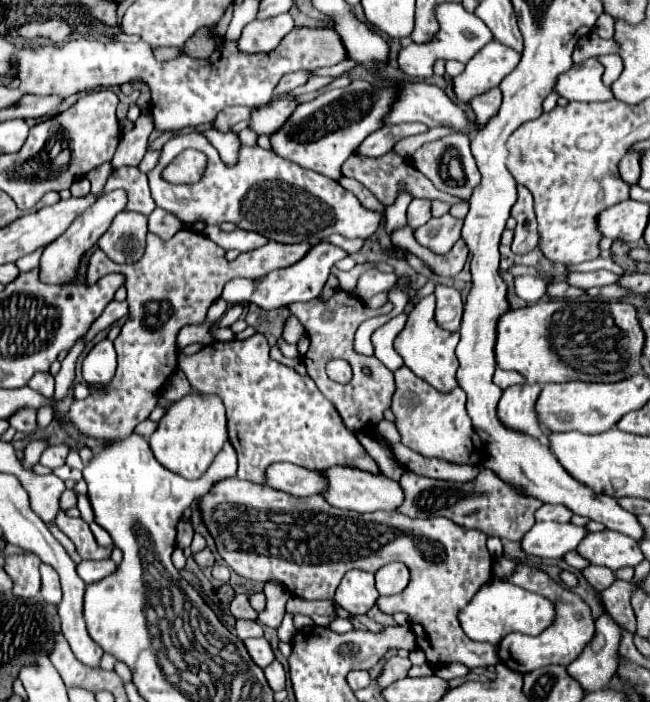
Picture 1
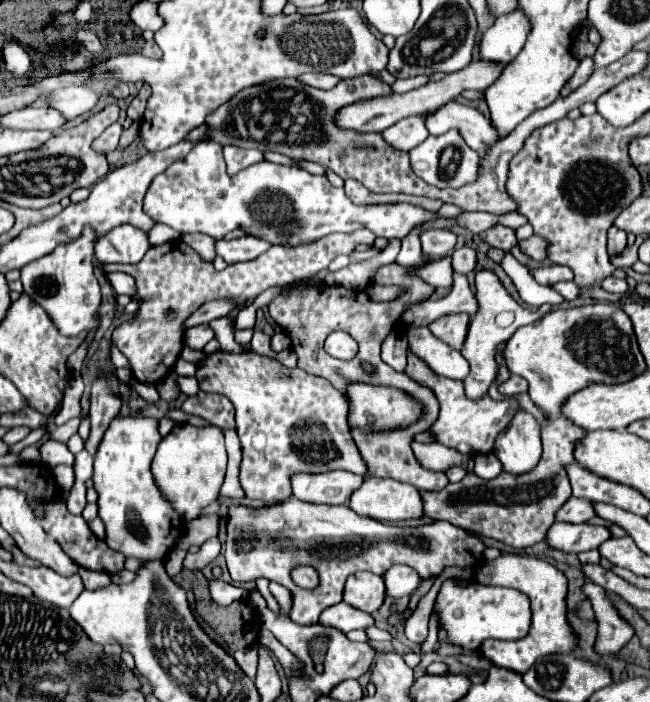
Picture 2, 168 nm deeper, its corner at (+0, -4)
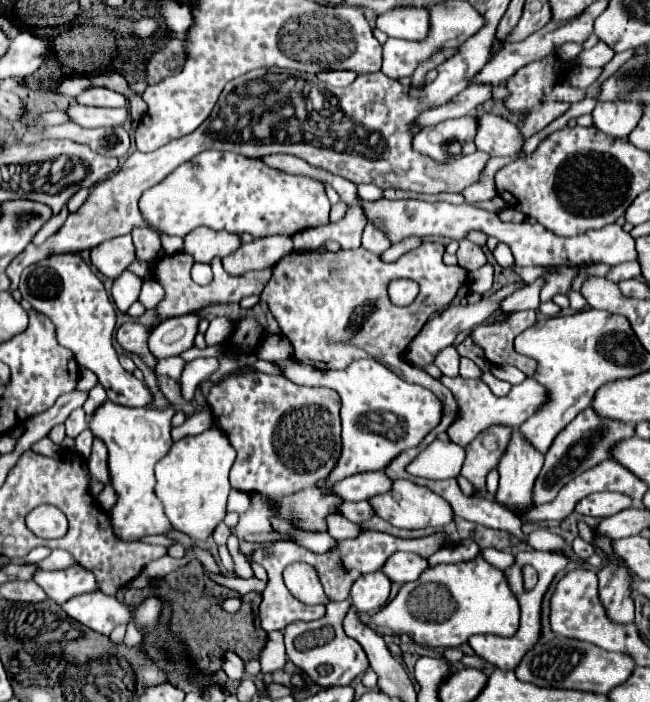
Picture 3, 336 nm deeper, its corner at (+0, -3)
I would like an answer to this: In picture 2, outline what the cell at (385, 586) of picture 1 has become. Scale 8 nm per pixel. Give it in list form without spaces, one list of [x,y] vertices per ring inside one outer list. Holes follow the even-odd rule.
[[[397,564],[385,572],[383,580],[385,580],[385,588],[389,596],[403,598],[403,596],[411,596],[417,590],[421,576],[411,566]]]

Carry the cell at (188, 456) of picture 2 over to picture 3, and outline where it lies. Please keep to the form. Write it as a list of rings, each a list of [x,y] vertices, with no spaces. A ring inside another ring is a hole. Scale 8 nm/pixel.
[[[217,429],[189,435],[189,439],[179,439],[171,445],[169,453],[155,465],[155,493],[163,503],[173,529],[189,535],[193,541],[203,541],[213,533],[225,517],[225,503],[231,491],[229,471],[233,461],[235,451],[229,439],[225,439]]]

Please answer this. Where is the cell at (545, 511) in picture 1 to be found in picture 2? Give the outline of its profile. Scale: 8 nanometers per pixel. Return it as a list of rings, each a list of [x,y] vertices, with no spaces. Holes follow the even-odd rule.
[[[569,498],[559,510],[557,510],[557,520],[559,522],[571,522],[571,524],[581,524],[589,522],[595,516],[593,502],[587,498]]]

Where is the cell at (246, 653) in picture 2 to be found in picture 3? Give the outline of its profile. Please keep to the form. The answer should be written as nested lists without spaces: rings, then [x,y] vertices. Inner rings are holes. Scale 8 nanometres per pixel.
[[[225,653],[223,669],[225,669],[227,677],[233,679],[233,681],[241,681],[243,675],[245,675],[245,663],[237,653]]]

